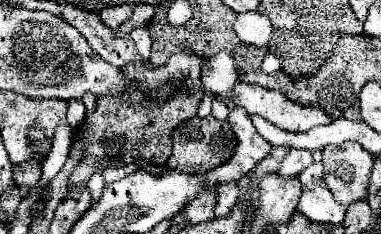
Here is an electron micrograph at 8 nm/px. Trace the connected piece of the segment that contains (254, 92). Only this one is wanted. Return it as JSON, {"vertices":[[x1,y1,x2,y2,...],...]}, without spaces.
{"vertices":[[237,81,233,85,233,91,231,91,231,99,223,97,223,95,217,95,217,93,205,93,203,91,203,97,209,95,211,99,221,99,229,111,235,109,235,107,243,107,249,115,261,115,265,117,267,121,271,121,273,125,277,125,279,129,285,129,285,131,293,131,293,133,305,133,317,125,327,125,331,123,333,119,317,105,301,105,301,103,295,103,295,101,289,101,289,97,285,97,281,91,273,91,273,89,265,89,265,87,259,87,259,85,247,85,243,81]]}

